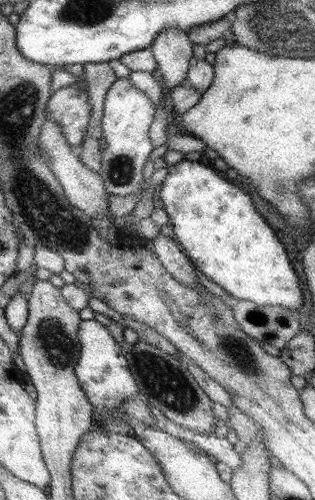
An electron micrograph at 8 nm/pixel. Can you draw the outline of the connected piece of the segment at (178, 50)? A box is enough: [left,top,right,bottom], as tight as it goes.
[151,28,193,90]

